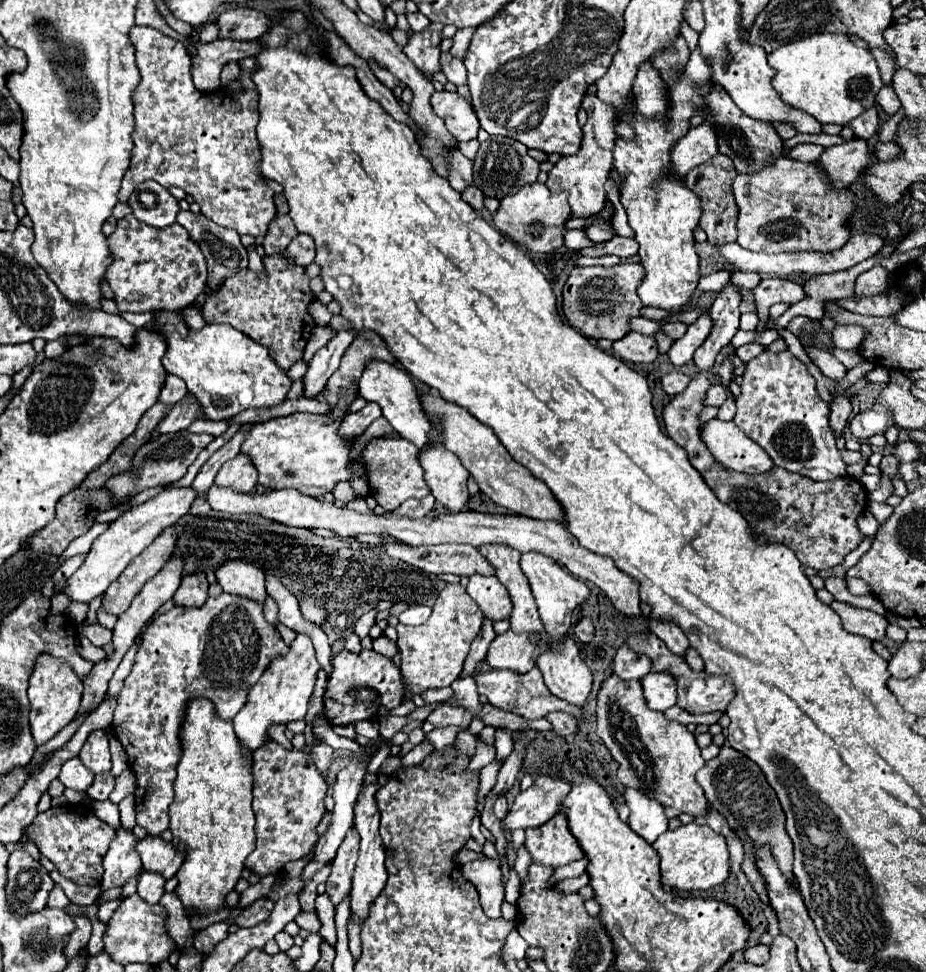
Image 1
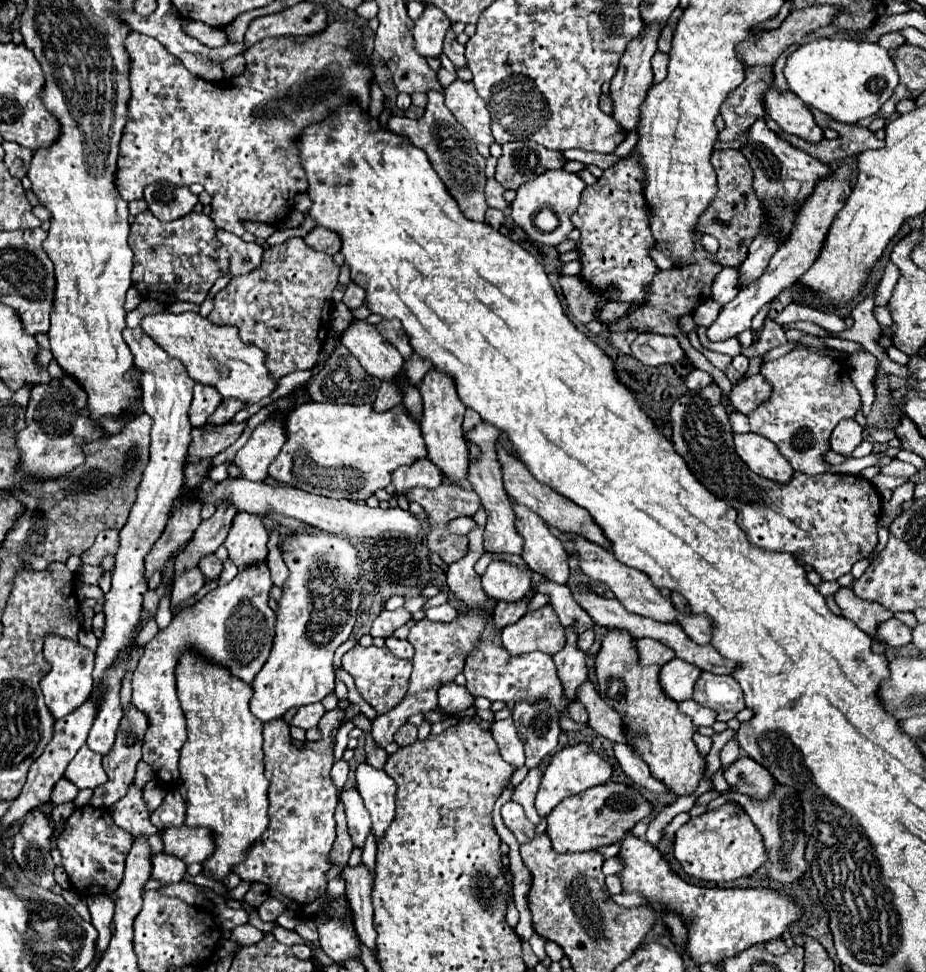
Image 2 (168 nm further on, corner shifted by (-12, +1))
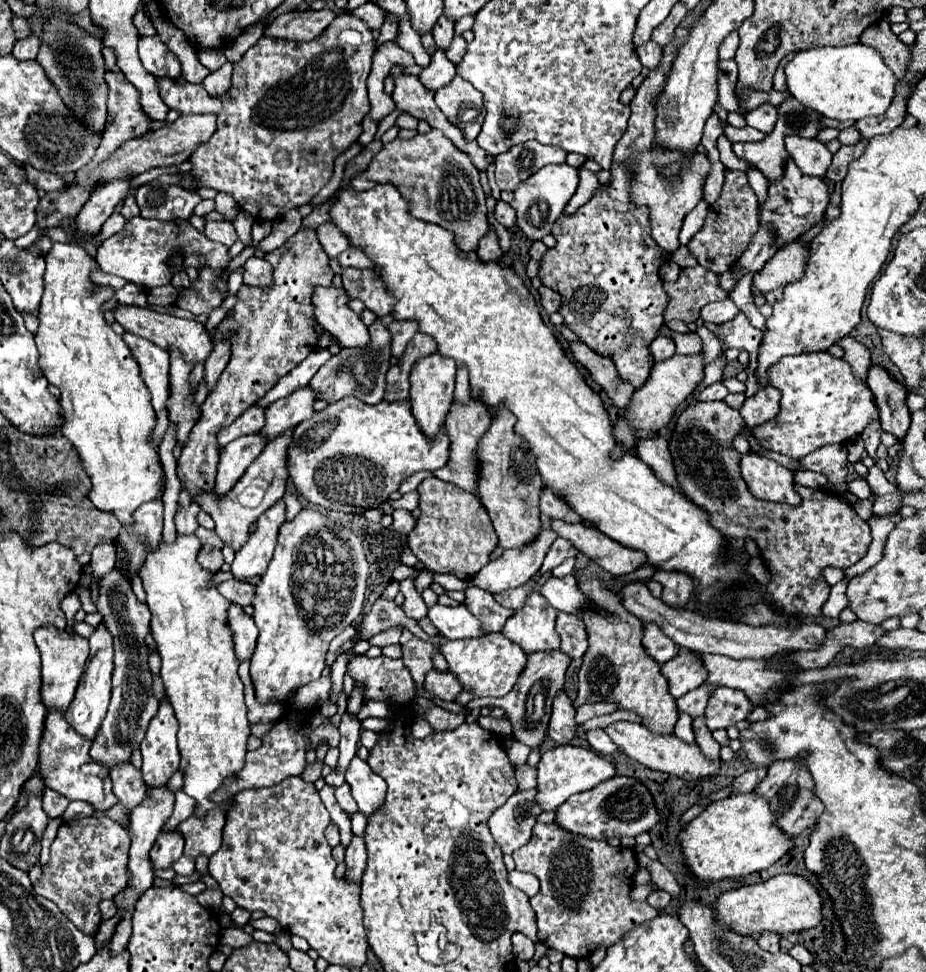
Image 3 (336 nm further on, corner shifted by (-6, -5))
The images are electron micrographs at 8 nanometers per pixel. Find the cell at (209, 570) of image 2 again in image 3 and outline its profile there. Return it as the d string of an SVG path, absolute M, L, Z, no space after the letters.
M204 545L200 555L198 555L198 563L208 569L208 571L220 571L222 563L224 563L224 557L222 557L222 551L216 549L216 547L210 547L210 545Z

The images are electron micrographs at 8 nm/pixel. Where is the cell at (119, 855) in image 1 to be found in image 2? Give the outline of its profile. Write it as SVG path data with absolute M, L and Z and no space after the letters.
M130 785L124 799L120 799L110 807L110 815L118 827L122 827L132 835L132 839L150 837L158 833L158 829L150 823L150 815L144 805L142 791L136 789L134 785Z

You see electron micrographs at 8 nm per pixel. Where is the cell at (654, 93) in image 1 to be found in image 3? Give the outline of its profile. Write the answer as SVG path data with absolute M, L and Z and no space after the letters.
M650 39L650 41L646 41L644 45L640 45L636 51L638 51L640 63L642 63L644 67L648 67L650 71L652 71L652 69L656 69L656 67L660 65L662 47L660 47L660 45L656 45L652 39Z

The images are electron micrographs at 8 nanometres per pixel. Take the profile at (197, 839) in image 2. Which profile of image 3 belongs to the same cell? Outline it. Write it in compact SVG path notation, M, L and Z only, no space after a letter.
M216 809L216 813L208 813L208 817L188 817L184 823L178 825L178 833L184 837L186 847L184 855L198 857L198 855L214 855L222 845L222 829L224 829L226 817Z

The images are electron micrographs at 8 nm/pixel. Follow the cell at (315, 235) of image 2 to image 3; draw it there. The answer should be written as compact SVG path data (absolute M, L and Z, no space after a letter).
M320 225L318 227L318 239L320 245L324 247L324 251L328 253L328 257L338 257L344 249L348 249L348 237L344 237L344 233L340 233L340 229L336 229L336 225Z

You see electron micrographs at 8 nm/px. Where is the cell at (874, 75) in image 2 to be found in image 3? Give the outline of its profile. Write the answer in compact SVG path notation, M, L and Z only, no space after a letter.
M862 43L846 47L816 47L796 53L786 65L788 91L806 107L838 121L858 121L870 115L882 115L894 97L896 75L884 65L882 55Z

